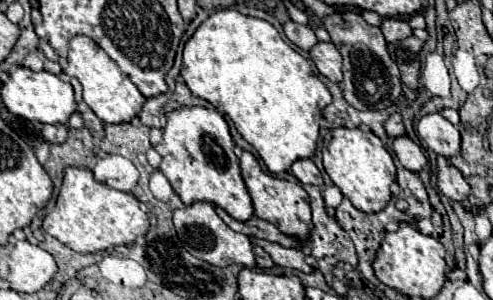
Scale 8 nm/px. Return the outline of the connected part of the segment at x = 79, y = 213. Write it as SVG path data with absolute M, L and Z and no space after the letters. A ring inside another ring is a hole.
M67 167L57 203L43 219L43 229L77 253L97 253L117 245L133 245L137 237L147 235L149 219L131 193L95 181L89 169Z

